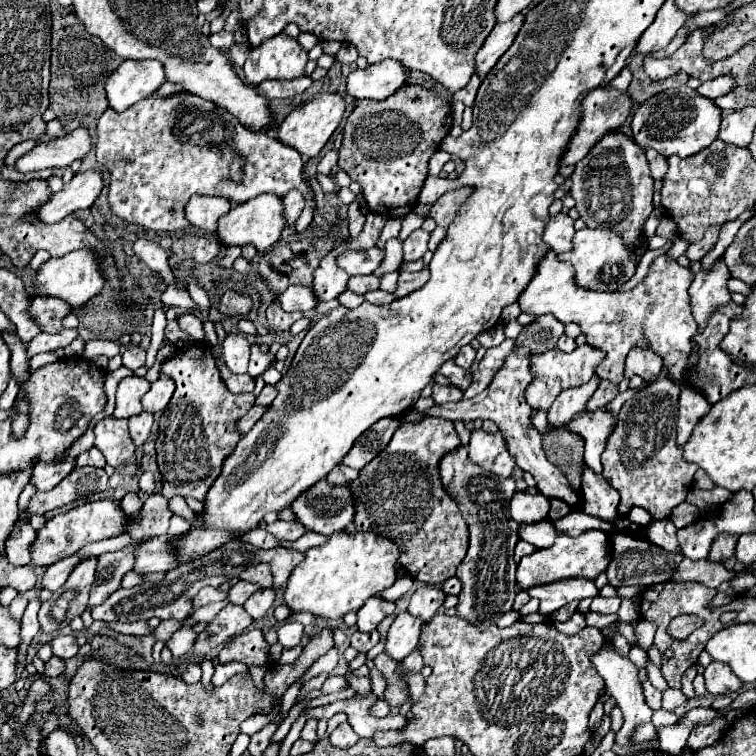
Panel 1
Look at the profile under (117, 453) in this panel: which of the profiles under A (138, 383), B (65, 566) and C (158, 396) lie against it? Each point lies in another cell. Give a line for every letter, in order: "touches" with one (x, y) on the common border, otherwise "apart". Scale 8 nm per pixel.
A: touches (119, 418)
B: apart
C: apart

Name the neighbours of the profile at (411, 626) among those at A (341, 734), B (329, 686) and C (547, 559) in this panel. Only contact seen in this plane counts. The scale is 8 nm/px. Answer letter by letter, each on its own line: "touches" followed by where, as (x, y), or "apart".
A: apart
B: apart
C: apart

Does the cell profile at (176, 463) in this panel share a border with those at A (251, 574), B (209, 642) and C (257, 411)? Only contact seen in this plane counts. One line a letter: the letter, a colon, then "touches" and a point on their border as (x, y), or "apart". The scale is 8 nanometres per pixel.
A: apart
B: apart
C: touches (242, 417)

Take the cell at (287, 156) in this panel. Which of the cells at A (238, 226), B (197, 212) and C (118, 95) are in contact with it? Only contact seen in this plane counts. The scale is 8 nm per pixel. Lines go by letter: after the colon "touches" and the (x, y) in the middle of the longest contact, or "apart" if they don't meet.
A: touches (257, 196)
B: touches (202, 195)
C: touches (130, 105)

